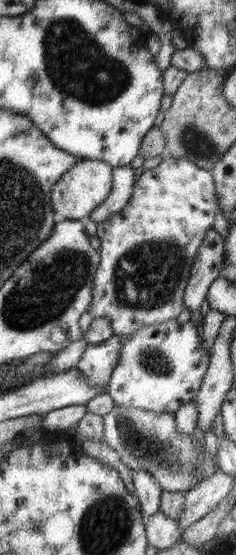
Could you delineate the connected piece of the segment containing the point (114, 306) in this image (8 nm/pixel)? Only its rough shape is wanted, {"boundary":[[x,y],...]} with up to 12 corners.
{"boundary":[[165,155],[97,224],[88,312],[176,319],[214,225],[213,172]]}

